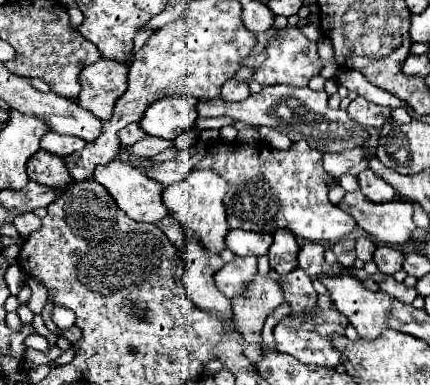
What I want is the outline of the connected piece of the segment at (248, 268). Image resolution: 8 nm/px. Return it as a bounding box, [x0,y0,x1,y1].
[216,257,256,299]

